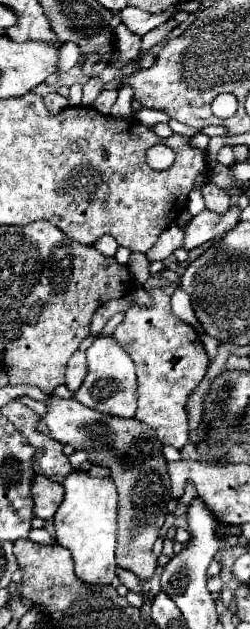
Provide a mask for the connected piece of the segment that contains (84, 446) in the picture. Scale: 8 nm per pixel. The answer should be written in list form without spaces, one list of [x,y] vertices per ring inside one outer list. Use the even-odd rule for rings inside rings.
[[[49,395],[47,413],[39,417],[37,431],[53,437],[63,445],[73,445],[75,449],[87,451],[95,465],[103,465],[111,469],[111,477],[117,485],[119,493],[119,511],[117,511],[117,551],[115,561],[117,567],[135,573],[139,579],[151,579],[157,569],[157,555],[153,553],[153,543],[159,539],[159,531],[167,517],[167,503],[171,499],[171,481],[167,475],[167,461],[163,457],[163,445],[153,433],[153,429],[137,419],[125,419],[115,415],[105,415],[95,409],[81,405],[77,399],[61,399],[57,395]]]

